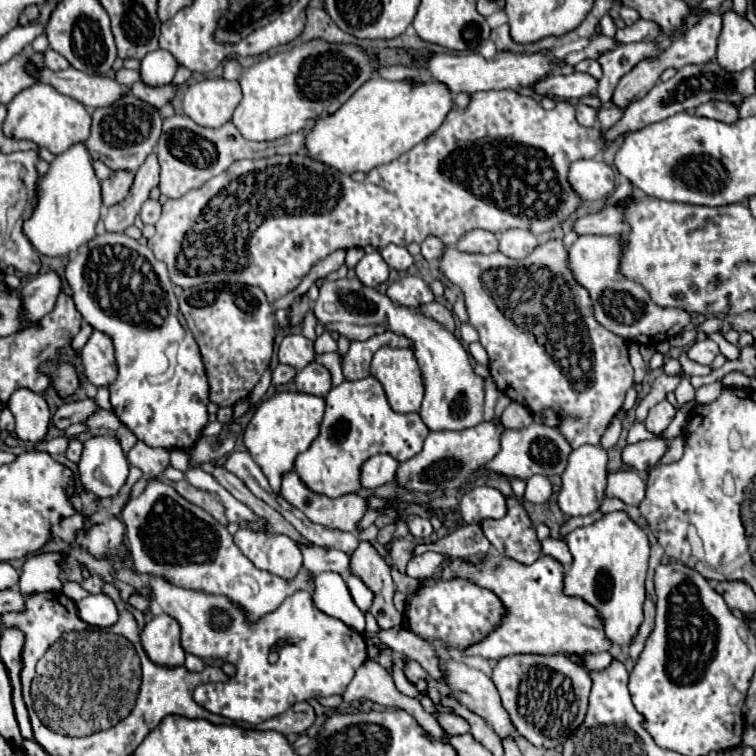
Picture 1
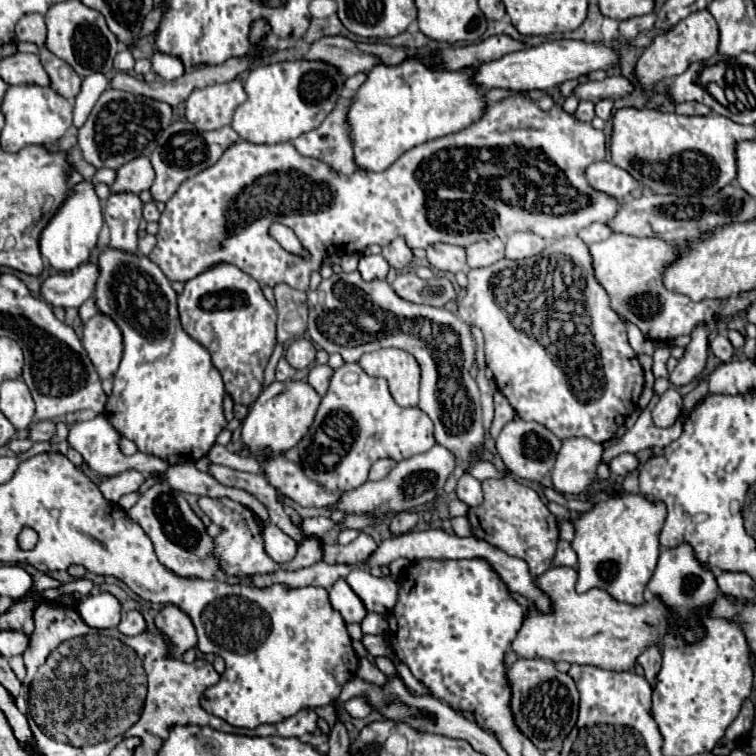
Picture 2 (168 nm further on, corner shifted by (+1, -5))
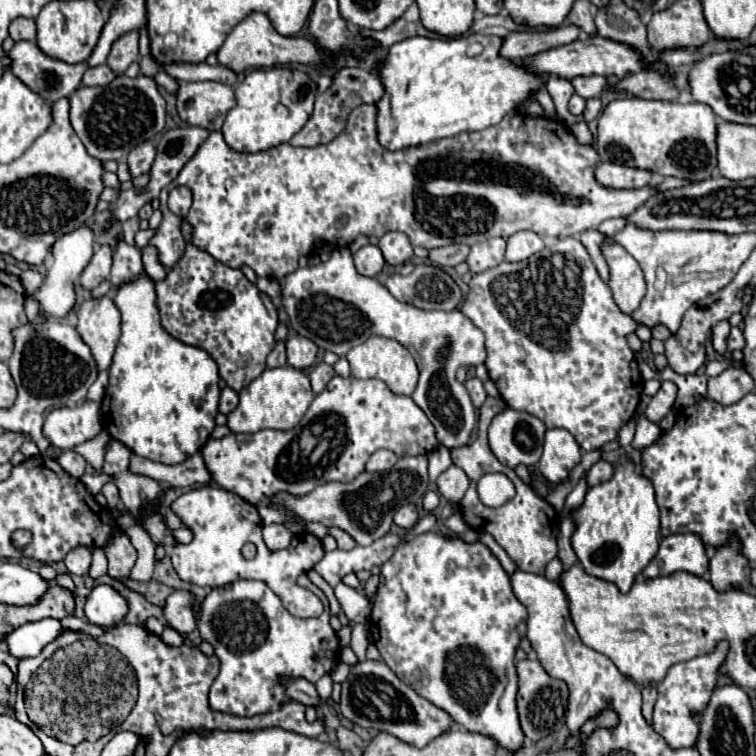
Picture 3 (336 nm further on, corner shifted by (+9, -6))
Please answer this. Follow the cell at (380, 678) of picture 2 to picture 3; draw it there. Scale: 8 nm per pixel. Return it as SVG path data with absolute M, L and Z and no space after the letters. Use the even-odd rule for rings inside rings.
M354 624L352 628L352 640L350 640L350 648L358 654L360 660L364 660L364 652L366 652L366 646L370 642L370 630L366 624Z

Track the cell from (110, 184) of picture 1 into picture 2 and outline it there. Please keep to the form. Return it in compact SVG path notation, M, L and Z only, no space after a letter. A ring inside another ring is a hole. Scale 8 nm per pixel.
M140 157L140 161L130 161L116 171L116 179L110 185L110 193L140 193L150 189L154 181L154 169L148 157Z

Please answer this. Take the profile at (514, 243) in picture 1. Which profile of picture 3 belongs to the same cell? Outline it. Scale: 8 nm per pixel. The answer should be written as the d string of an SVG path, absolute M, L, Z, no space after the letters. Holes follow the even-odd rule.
M524 230L524 232L516 232L508 238L508 248L506 248L506 260L508 262L520 262L530 258L532 254L540 252L544 248L542 238L536 232Z

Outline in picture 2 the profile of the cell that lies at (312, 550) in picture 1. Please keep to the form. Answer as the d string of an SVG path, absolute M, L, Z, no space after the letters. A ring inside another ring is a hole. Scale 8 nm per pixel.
M210 465L210 471L208 471L216 481L220 481L222 485L228 485L228 487L236 487L236 489L242 489L250 495L254 495L270 513L270 521L280 527L288 537L292 537L298 545L302 543L302 539L306 537L302 533L302 529L284 513L282 509L282 503L278 501L278 491L268 483L266 477L262 475L252 475L252 473L242 473L242 471L234 471L230 467L224 467L224 465Z

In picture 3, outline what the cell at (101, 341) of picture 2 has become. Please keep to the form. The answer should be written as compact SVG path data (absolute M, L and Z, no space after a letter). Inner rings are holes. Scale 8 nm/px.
M110 296L88 298L82 302L76 330L88 342L98 370L108 370L120 340L120 312Z

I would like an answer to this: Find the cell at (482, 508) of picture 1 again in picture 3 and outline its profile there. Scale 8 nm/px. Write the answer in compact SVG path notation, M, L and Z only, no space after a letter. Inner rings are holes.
M450 466L448 470L444 470L438 480L438 492L450 500L450 502L460 502L460 498L464 496L464 492L470 486L470 478L464 474L464 470L460 470L458 466Z

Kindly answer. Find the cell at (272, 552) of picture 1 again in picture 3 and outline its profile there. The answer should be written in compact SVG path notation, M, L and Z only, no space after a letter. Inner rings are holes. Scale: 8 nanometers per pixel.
M268 524L264 526L264 542L270 550L288 548L292 540L292 532L284 524Z

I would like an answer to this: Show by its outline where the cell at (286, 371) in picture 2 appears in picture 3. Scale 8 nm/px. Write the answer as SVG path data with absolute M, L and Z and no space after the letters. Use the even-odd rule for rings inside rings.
M280 340L280 342L276 342L274 350L268 356L268 368L272 368L272 366L286 366L286 364L288 364L288 360L286 360L286 346L284 346L284 340Z

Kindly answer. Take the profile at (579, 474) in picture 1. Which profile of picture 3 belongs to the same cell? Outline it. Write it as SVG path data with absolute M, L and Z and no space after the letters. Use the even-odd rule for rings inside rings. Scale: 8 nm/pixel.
M550 428L544 434L544 452L538 462L538 470L550 484L566 482L572 468L580 462L582 450L562 428Z

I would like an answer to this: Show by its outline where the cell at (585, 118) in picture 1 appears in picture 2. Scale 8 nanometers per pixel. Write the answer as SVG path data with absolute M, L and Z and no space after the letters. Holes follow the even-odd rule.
M580 101L580 105L578 105L578 109L576 109L574 115L576 115L580 121L590 123L590 121L594 119L594 103L590 103L590 101Z

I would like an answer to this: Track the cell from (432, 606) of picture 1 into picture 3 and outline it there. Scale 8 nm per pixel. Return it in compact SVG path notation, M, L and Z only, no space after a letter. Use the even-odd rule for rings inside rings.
M424 532L412 540L400 540L392 558L382 564L368 626L382 660L404 684L448 712L450 718L468 732L488 734L496 738L502 748L518 750L524 734L516 712L516 650L510 644L510 636L524 620L526 608L514 596L510 576L488 546L482 542L470 544L440 532Z

